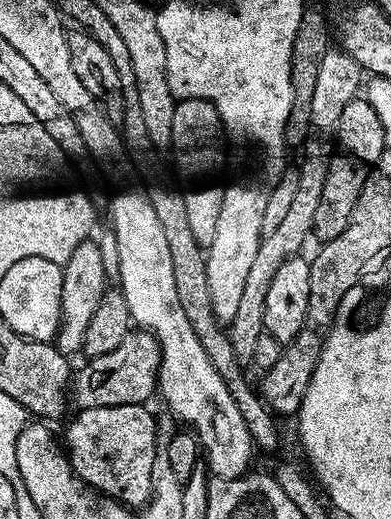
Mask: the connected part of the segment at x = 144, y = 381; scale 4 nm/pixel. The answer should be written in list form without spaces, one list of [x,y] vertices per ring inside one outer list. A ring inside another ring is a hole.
[[[131,330],[116,346],[116,350],[108,354],[89,357],[88,362],[82,369],[77,369],[72,380],[72,400],[78,403],[79,409],[99,408],[100,406],[124,406],[125,404],[146,404],[149,396],[155,395],[158,387],[158,371],[162,362],[162,348],[158,345],[158,340],[154,335],[145,330]]]

